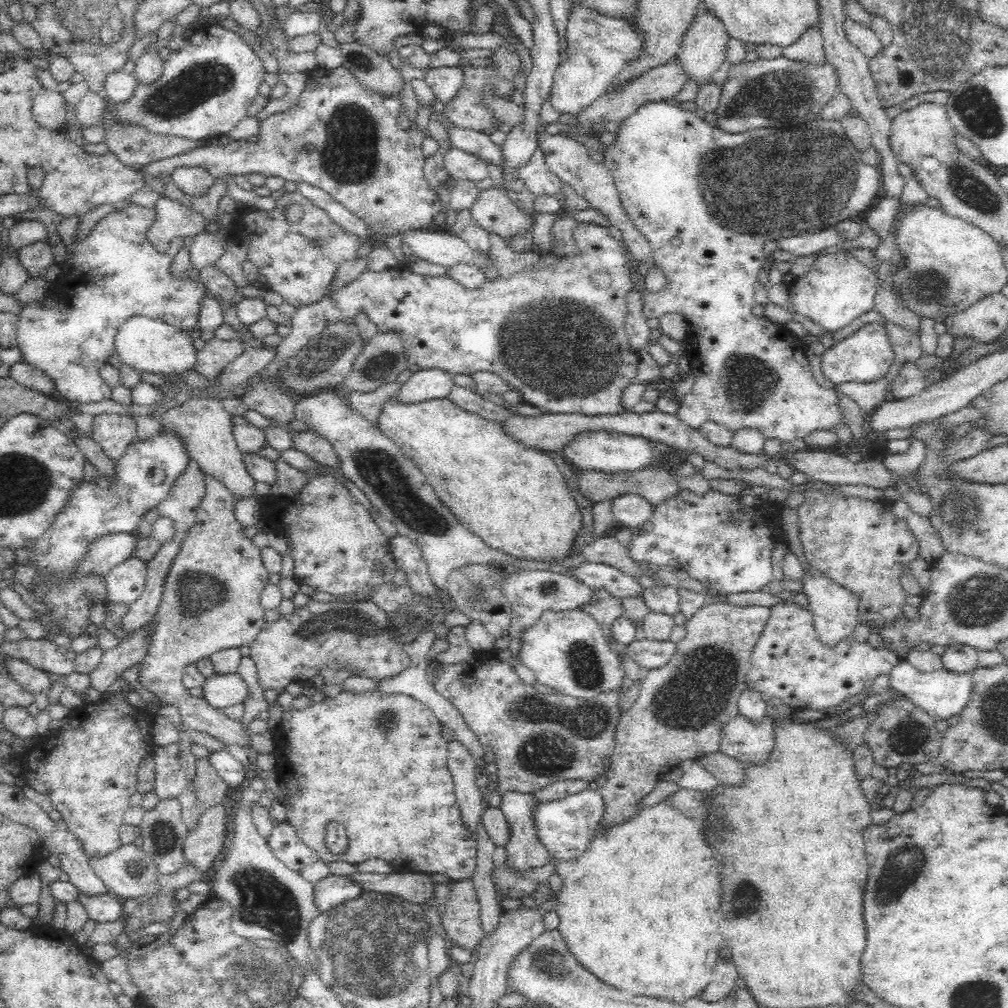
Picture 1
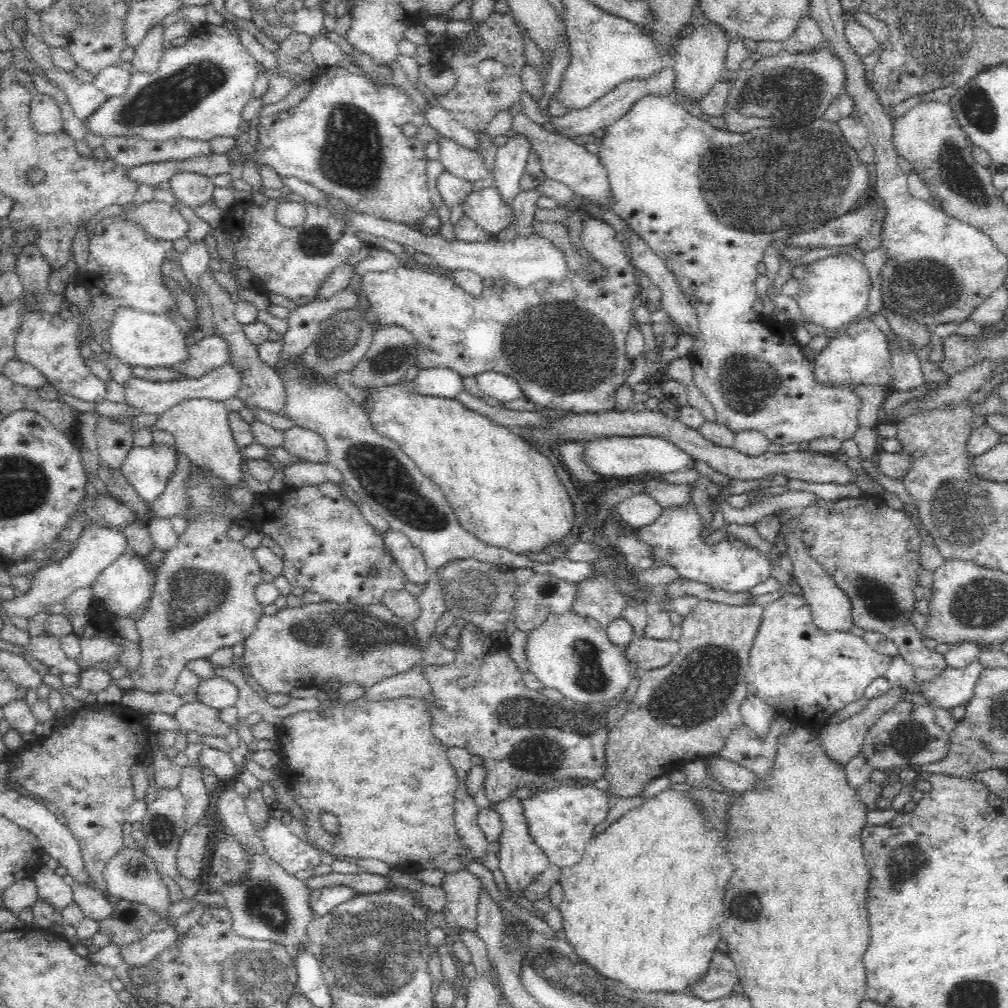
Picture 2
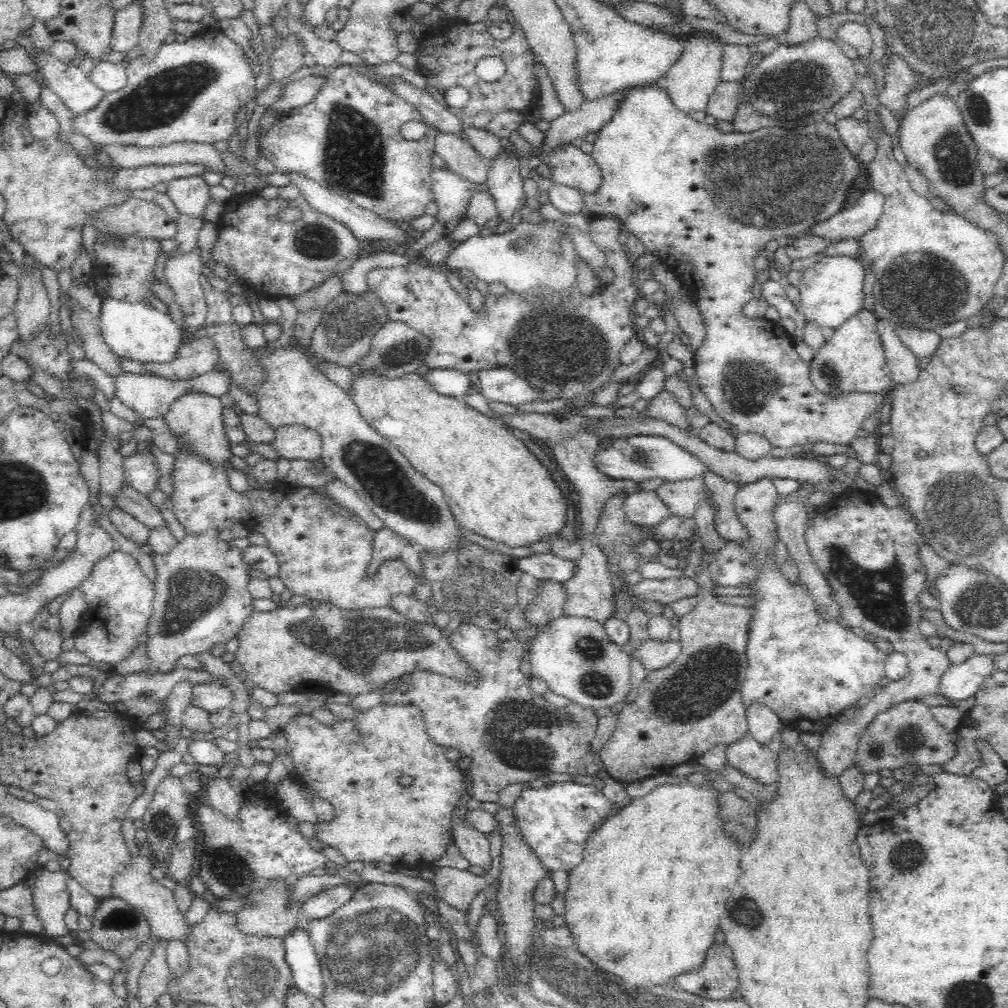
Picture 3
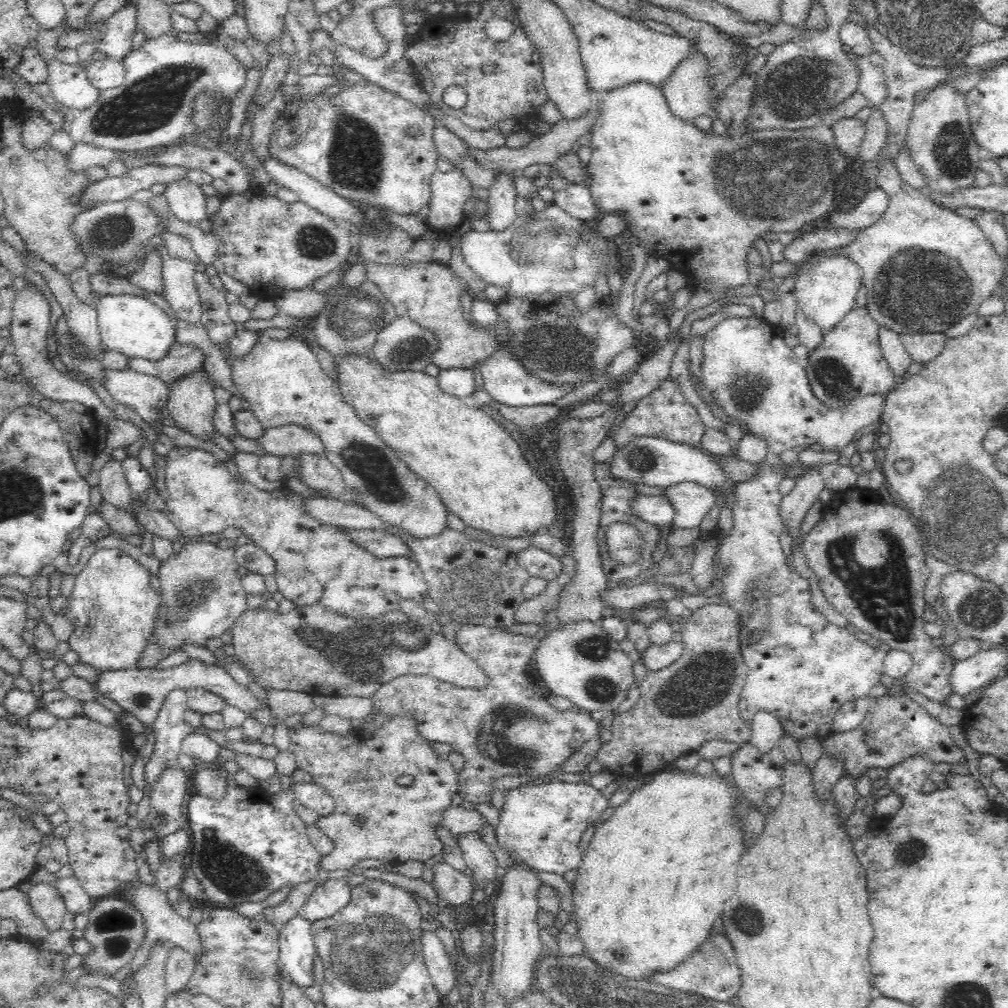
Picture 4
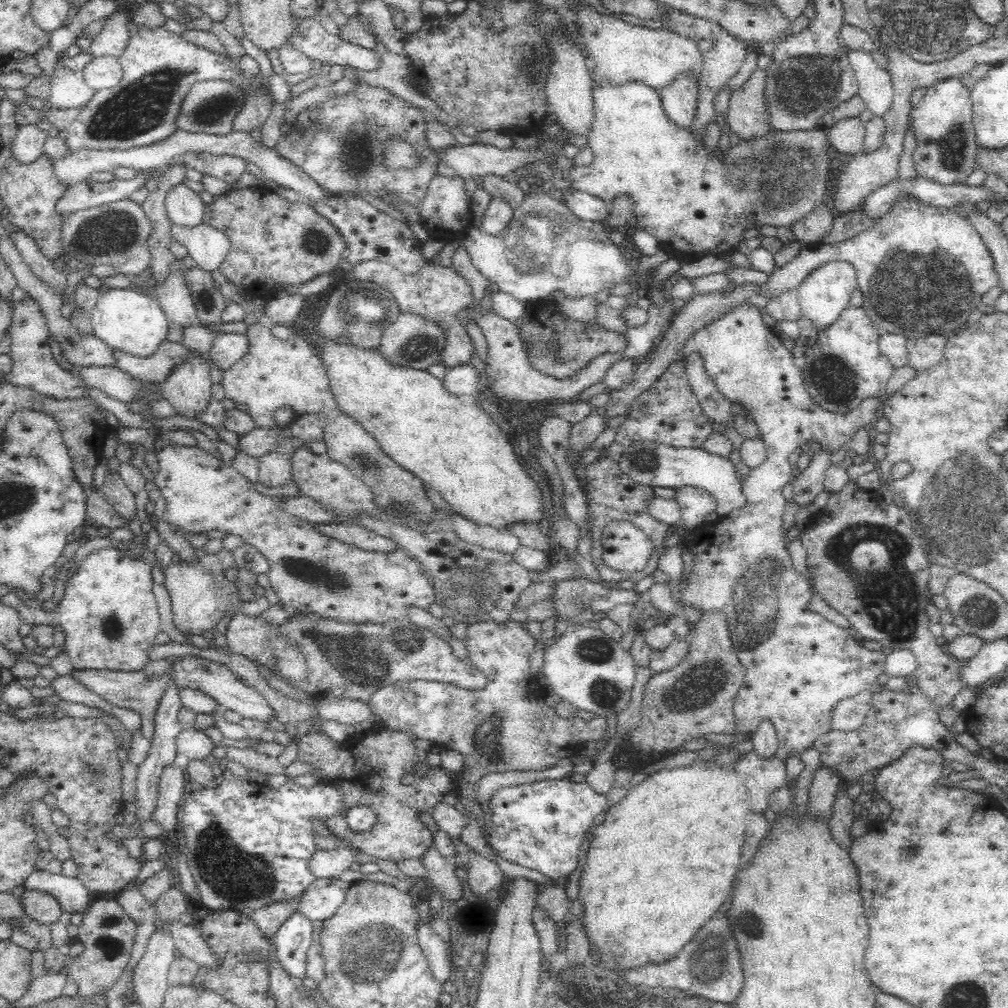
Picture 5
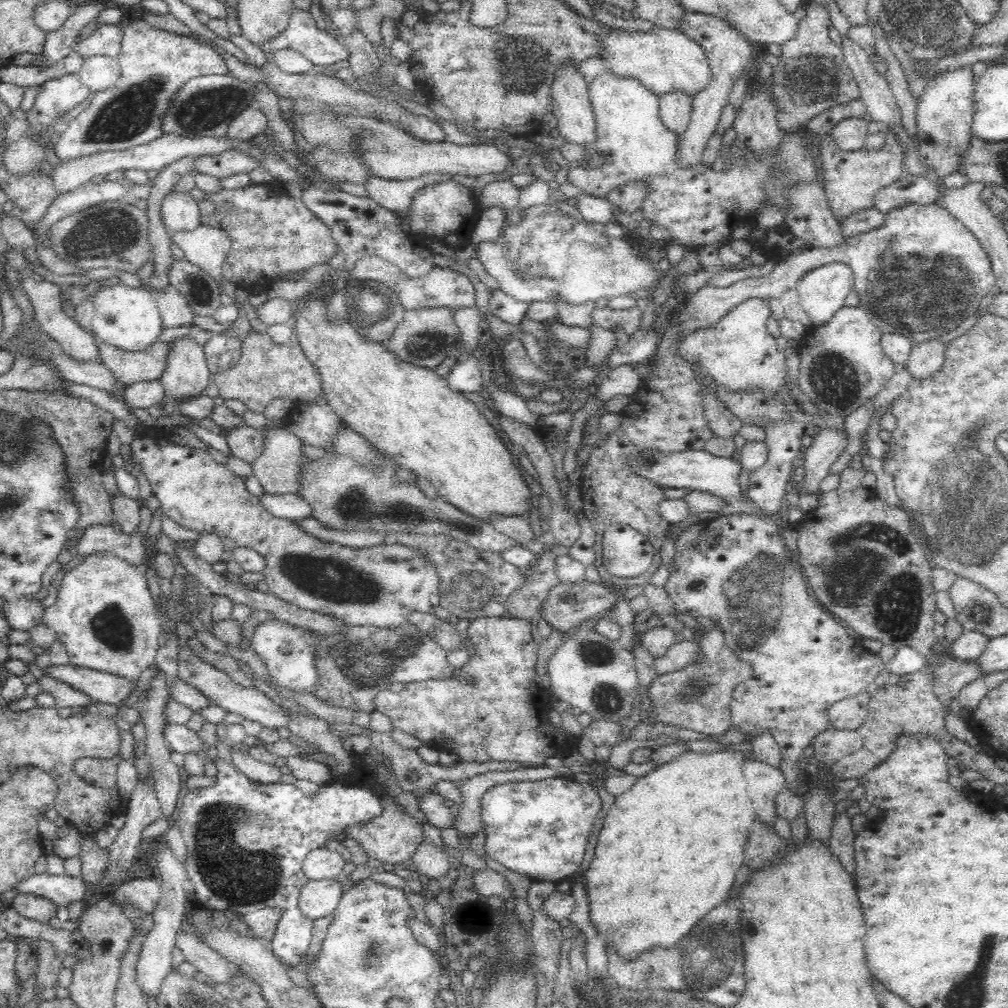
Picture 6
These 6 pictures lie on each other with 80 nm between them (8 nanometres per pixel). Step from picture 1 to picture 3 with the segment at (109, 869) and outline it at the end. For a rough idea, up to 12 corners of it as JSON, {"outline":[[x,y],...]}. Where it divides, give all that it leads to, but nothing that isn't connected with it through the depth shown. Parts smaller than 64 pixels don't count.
{"outline":[[132,855],[112,896],[149,923],[147,940],[187,945],[193,926],[170,884],[150,875],[152,857]]}

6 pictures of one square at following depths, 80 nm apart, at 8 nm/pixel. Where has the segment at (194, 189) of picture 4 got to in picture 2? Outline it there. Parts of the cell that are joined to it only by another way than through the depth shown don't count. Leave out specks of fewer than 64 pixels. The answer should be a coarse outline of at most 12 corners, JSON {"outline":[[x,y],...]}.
{"outline":[[179,172],[169,180],[177,202],[193,210],[212,200],[209,177]]}

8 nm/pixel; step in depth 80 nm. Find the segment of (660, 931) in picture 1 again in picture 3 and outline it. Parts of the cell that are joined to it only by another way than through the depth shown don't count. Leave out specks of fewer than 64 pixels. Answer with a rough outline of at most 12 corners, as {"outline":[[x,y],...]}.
{"outline":[[665,782],[568,872],[575,948],[629,986],[698,969],[740,844]]}

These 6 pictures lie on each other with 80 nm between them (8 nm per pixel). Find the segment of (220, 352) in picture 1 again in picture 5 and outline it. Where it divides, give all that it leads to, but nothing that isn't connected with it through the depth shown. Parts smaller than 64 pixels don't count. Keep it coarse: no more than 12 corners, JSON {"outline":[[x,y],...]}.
{"outline":[[164,340],[150,356],[112,350],[114,367],[159,384],[178,360],[182,343]]}

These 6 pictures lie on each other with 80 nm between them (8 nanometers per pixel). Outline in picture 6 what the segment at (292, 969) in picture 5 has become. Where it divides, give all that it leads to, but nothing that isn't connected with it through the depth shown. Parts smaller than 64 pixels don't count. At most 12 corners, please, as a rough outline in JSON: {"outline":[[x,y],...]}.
{"outline":[[217,756],[179,830],[200,907],[281,910],[298,968],[308,852],[380,816],[379,795],[252,781]]}

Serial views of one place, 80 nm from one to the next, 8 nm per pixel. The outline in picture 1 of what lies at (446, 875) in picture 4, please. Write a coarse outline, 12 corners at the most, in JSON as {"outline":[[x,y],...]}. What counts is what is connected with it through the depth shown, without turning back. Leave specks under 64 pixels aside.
{"outline":[[471,878],[452,879],[442,925],[472,951],[485,938]]}

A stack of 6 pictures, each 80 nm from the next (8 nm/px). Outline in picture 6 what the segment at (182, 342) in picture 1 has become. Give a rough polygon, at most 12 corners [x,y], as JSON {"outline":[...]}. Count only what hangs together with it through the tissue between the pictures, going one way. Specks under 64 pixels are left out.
{"outline":[[119,282],[92,296],[99,340],[130,352],[163,333],[150,291]]}

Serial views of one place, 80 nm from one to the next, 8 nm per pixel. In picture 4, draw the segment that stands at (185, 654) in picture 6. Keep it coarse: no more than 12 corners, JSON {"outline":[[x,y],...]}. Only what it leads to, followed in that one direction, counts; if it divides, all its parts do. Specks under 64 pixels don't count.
{"outline":[[197,658],[164,670],[101,671],[96,692],[134,714],[146,730],[166,695],[203,688],[252,717],[266,709],[220,664]]}

